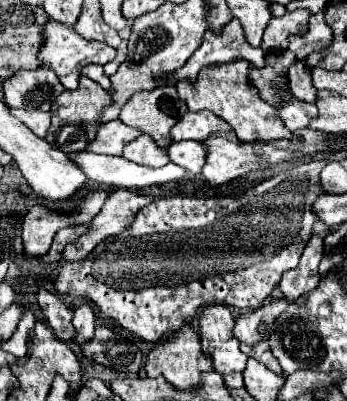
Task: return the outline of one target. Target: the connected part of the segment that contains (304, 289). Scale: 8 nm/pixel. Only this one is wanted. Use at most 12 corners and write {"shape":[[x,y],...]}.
{"shape":[[311,236],[295,270],[283,274],[279,288],[295,300],[319,286],[323,238]]}

